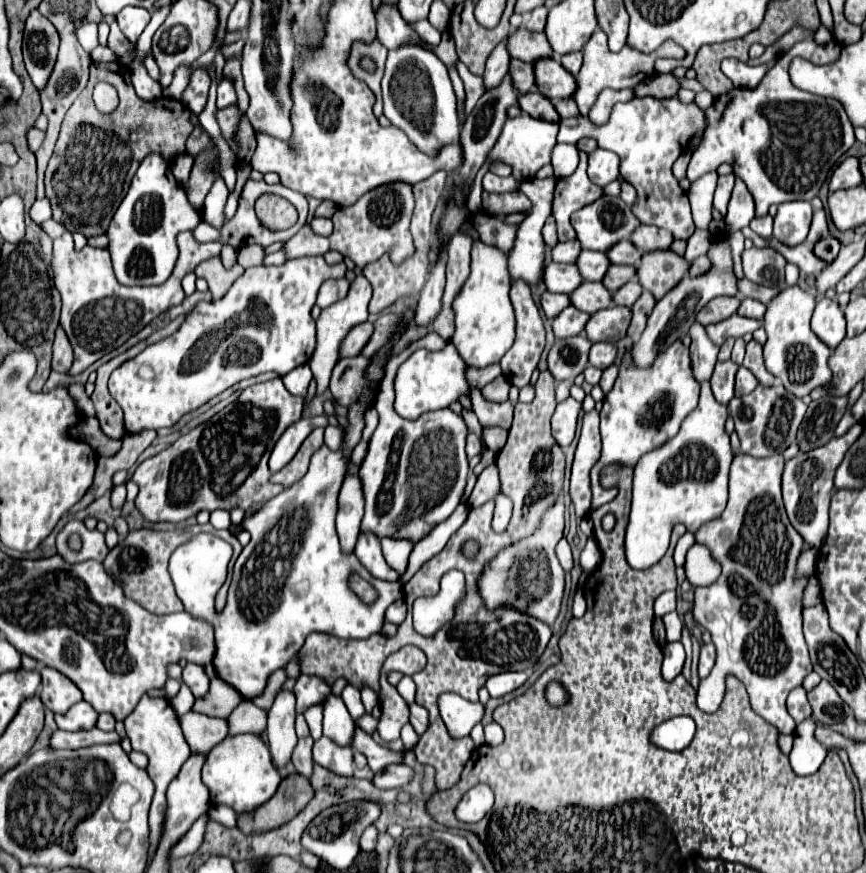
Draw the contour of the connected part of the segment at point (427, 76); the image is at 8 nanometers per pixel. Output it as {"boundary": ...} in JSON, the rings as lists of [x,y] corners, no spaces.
{"boundary":[[[401,45],[401,49],[393,49],[387,55],[385,75],[381,81],[383,87],[383,115],[399,129],[407,133],[407,137],[425,153],[435,155],[443,145],[451,143],[451,79],[447,75],[445,63],[423,45]]]}

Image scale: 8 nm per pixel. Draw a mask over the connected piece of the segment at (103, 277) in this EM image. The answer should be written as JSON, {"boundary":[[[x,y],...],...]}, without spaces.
{"boundary":[[[193,231],[181,233],[177,237],[177,245],[179,259],[175,263],[173,275],[165,283],[157,287],[125,287],[113,275],[107,249],[95,249],[85,245],[81,251],[75,251],[71,233],[63,233],[59,239],[53,241],[53,283],[57,285],[63,301],[61,327],[67,333],[75,353],[75,361],[67,375],[83,373],[97,359],[121,347],[129,337],[139,333],[157,315],[161,315],[169,307],[179,305],[185,297],[181,289],[181,279],[187,275],[187,271],[193,271],[201,261],[221,253],[219,243],[197,243]]]}

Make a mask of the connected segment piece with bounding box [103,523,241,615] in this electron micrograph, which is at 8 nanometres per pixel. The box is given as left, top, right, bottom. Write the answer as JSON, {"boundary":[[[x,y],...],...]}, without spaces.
{"boundary":[[[191,525],[187,529],[175,529],[175,531],[151,531],[151,529],[135,529],[129,531],[129,535],[115,547],[109,551],[107,559],[103,561],[105,571],[117,581],[121,583],[121,587],[125,589],[125,595],[135,599],[137,603],[141,603],[147,611],[151,613],[174,613],[184,611],[184,605],[179,601],[179,597],[175,595],[175,587],[173,581],[169,577],[167,571],[167,563],[169,557],[173,553],[173,549],[179,547],[179,537],[191,537],[195,533],[213,533],[217,537],[223,537],[231,547],[233,547],[233,555],[228,565],[228,574],[225,583],[219,589],[215,597],[215,607],[217,611],[221,611],[225,607],[227,601],[227,593],[233,575],[233,567],[239,553],[241,553],[241,545],[237,541],[237,537],[231,531],[217,531],[213,525]]]}

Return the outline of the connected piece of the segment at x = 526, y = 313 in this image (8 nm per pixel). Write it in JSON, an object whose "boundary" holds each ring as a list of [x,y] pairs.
{"boundary":[[[511,281],[511,291],[509,291],[511,303],[513,303],[513,311],[515,311],[515,343],[513,347],[505,353],[505,357],[501,359],[501,369],[505,379],[515,385],[515,387],[525,387],[529,385],[531,373],[537,367],[537,361],[541,357],[541,351],[545,347],[545,329],[543,329],[543,321],[541,321],[541,313],[537,303],[531,297],[531,289],[529,285],[525,285],[523,281]]]}

